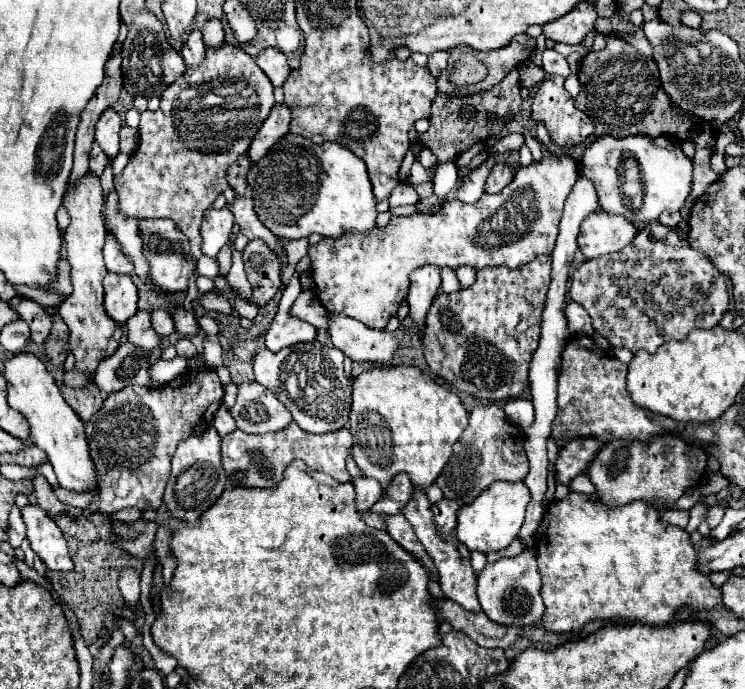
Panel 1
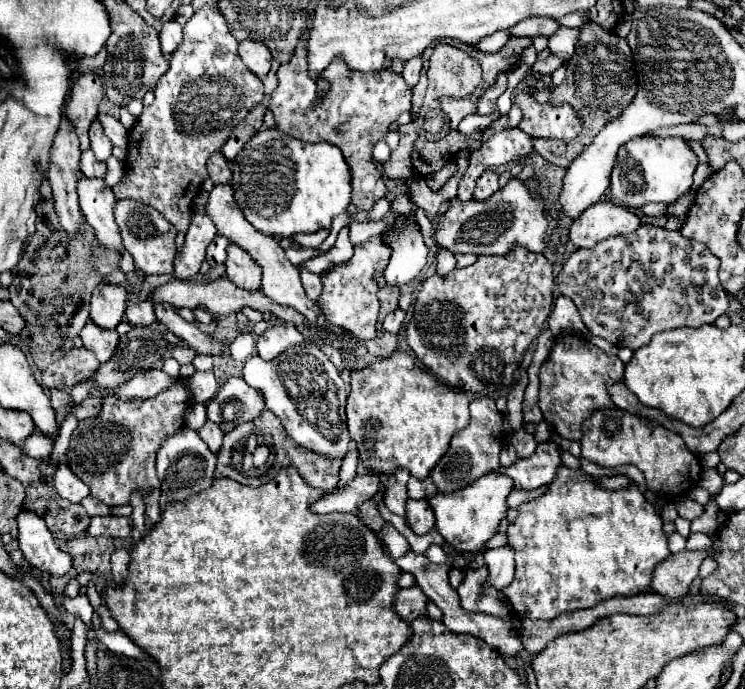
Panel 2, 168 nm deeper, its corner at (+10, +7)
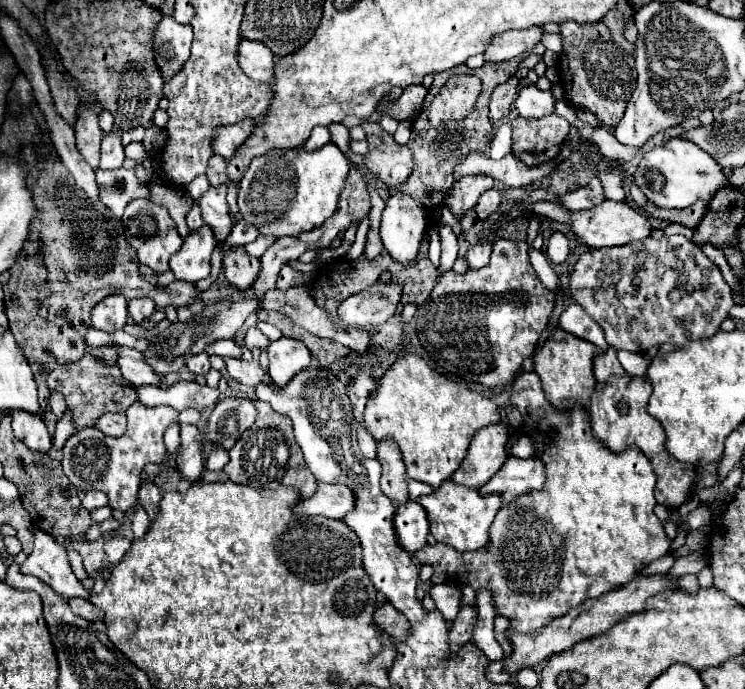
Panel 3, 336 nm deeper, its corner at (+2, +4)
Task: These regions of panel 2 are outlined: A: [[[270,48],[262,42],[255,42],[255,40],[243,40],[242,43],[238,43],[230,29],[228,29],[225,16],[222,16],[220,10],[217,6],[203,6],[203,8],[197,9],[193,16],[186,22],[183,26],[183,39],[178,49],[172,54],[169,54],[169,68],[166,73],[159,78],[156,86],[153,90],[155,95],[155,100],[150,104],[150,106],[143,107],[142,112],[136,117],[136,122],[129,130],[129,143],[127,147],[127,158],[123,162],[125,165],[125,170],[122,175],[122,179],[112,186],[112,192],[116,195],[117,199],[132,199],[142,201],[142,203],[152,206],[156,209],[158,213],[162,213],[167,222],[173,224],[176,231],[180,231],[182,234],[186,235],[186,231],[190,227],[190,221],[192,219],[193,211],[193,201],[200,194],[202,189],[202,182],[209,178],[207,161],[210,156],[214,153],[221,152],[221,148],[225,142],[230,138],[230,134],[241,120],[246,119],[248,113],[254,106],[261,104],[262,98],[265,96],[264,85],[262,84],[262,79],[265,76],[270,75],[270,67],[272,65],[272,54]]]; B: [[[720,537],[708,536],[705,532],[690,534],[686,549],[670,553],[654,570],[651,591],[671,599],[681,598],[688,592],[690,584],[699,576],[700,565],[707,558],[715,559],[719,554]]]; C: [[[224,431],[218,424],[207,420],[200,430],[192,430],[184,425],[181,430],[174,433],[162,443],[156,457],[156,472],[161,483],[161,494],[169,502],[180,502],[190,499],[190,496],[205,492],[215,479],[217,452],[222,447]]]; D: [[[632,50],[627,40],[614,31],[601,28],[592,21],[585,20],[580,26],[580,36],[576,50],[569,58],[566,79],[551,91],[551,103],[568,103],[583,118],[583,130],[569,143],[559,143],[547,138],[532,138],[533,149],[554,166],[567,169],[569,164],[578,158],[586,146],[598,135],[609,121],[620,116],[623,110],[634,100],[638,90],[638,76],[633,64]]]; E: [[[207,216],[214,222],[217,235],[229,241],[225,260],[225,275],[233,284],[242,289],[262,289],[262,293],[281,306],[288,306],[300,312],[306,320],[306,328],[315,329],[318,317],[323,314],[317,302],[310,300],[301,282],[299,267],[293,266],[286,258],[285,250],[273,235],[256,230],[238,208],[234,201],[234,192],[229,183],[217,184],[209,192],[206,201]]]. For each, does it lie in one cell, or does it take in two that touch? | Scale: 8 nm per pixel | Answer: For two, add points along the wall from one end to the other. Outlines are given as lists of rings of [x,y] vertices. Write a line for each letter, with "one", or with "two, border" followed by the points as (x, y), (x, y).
A: two, border (239, 43), (238, 54), (243, 63), (261, 79)
B: two, border (711, 536), (710, 544), (707, 547), (703, 549), (686, 549)
C: two, border (197, 431), (201, 440), (216, 453)
D: one
E: two, border (229, 243), (236, 243), (240, 246), (261, 268), (261, 288)

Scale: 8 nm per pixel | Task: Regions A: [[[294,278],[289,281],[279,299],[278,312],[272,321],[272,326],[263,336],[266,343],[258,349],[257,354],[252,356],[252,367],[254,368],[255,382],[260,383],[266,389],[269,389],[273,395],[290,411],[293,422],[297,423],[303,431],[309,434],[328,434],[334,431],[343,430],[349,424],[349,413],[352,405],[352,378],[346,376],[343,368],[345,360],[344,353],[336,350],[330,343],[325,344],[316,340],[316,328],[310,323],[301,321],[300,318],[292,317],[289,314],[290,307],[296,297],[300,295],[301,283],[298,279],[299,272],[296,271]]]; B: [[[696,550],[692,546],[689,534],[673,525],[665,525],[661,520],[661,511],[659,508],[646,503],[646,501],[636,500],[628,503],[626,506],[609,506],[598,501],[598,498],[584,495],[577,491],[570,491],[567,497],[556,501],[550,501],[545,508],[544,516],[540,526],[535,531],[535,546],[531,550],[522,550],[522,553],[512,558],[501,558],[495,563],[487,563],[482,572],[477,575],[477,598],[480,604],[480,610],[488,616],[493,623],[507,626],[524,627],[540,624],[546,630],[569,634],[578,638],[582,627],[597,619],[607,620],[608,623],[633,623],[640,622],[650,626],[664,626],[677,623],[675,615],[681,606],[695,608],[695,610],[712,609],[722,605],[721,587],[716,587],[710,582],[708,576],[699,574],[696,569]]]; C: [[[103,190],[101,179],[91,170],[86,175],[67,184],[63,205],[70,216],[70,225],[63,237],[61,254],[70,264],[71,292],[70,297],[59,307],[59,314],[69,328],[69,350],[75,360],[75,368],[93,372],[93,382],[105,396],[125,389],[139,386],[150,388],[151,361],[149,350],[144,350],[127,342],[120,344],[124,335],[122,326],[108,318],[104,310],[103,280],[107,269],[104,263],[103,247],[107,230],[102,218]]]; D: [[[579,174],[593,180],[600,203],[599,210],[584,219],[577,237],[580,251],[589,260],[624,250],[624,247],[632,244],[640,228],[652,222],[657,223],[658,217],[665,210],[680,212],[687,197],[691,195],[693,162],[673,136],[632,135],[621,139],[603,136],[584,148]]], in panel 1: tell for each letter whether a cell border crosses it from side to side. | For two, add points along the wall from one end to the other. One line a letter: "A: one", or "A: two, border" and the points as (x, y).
A: two, border (316, 341), (298, 342), (294, 345), (284, 346), (275, 352), (262, 346)
B: two, border (534, 549), (537, 573), (540, 578), (539, 595), (544, 608), (540, 616), (540, 623)
C: two, border (120, 344), (112, 354), (95, 368), (94, 372)
D: two, border (600, 208), (614, 214), (621, 214), (640, 227)

